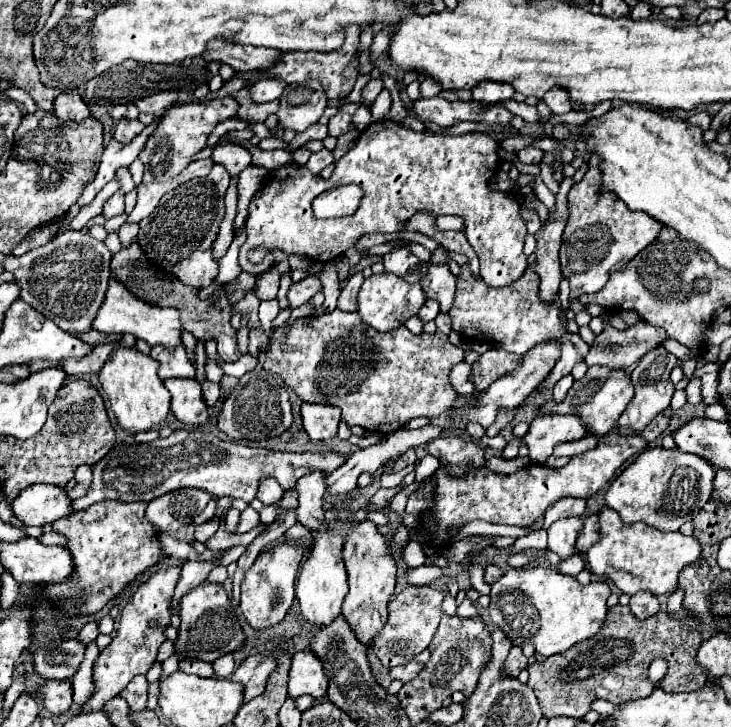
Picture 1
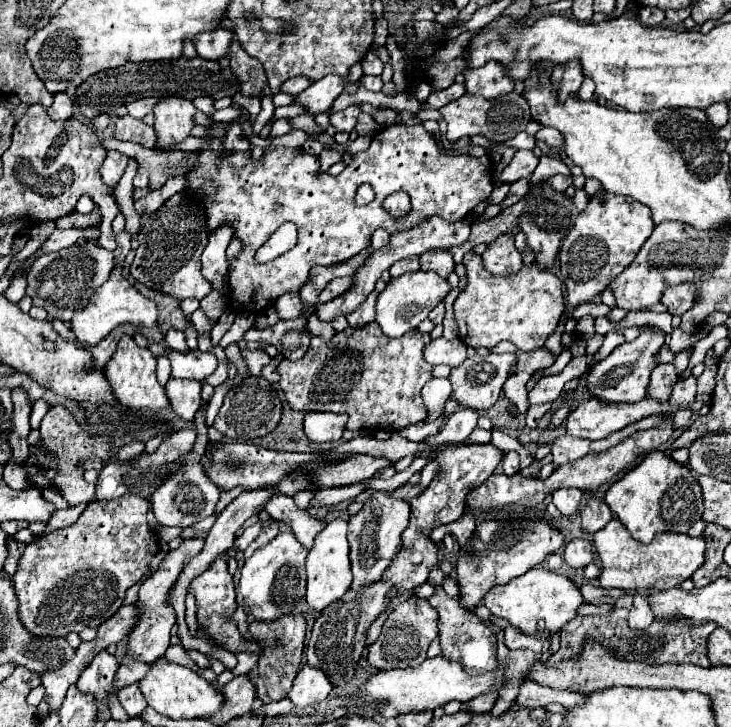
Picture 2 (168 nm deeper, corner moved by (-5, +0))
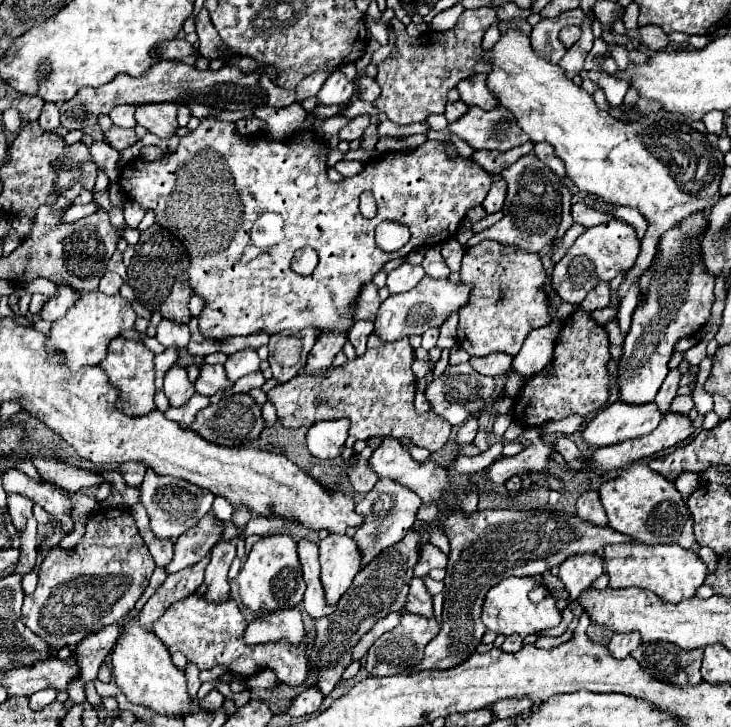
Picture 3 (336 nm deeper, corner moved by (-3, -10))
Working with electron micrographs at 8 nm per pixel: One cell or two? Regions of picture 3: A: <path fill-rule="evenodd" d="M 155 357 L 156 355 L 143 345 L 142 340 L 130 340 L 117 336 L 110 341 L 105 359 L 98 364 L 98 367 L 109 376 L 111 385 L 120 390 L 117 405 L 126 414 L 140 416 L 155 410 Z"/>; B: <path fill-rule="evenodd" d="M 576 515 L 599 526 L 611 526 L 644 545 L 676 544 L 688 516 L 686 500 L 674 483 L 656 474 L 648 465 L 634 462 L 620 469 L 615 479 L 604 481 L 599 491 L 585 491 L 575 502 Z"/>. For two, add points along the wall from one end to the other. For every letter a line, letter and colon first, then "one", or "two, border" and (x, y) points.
A: one
B: two, border (598, 491), (598, 497), (604, 508), (608, 525)

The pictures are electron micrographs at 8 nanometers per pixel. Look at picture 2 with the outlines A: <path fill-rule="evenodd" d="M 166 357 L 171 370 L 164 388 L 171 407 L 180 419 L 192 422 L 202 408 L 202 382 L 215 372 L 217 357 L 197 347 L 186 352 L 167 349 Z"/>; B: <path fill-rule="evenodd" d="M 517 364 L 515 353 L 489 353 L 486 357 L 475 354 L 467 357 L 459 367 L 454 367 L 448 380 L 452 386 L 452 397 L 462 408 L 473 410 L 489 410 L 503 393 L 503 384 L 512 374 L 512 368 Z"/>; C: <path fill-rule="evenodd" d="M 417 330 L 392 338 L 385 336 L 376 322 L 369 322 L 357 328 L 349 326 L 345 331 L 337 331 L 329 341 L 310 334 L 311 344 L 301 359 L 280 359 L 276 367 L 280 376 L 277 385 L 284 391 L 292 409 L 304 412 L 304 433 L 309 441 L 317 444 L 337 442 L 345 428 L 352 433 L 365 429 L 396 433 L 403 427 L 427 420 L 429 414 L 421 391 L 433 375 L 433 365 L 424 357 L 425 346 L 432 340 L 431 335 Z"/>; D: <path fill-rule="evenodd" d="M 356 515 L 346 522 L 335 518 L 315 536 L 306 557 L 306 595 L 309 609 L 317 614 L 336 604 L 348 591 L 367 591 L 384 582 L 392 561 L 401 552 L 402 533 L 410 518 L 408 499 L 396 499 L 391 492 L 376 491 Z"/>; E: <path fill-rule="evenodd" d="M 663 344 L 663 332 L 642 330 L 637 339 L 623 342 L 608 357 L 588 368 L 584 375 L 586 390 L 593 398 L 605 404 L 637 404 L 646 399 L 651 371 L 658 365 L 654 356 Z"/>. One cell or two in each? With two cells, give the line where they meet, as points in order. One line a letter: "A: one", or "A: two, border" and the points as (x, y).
A: two, border (168, 377), (188, 378), (201, 382)
B: one
C: two, border (304, 412), (312, 410), (343, 413), (347, 417), (346, 427)
D: two, border (348, 522), (345, 536), (349, 548), (349, 567), (352, 575), (350, 589)
E: one

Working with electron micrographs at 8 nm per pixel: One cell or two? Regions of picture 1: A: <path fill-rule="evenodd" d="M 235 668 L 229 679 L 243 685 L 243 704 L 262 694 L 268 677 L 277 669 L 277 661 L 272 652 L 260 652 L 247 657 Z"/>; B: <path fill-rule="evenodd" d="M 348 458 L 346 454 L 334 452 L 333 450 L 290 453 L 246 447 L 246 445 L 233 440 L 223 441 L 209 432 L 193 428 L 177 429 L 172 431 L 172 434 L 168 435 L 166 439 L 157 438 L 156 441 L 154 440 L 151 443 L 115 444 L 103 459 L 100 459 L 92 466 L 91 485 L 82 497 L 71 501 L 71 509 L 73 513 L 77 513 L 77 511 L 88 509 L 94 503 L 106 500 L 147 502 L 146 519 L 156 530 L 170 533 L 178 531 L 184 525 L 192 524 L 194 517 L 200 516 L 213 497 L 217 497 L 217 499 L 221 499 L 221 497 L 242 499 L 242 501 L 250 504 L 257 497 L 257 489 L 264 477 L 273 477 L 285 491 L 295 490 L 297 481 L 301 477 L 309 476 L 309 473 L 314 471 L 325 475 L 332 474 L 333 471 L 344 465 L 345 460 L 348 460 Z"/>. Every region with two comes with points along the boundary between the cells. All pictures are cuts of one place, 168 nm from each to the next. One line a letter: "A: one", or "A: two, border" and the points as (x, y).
A: one
B: two, border (213, 496), (201, 488), (183, 487), (165, 492), (147, 502)

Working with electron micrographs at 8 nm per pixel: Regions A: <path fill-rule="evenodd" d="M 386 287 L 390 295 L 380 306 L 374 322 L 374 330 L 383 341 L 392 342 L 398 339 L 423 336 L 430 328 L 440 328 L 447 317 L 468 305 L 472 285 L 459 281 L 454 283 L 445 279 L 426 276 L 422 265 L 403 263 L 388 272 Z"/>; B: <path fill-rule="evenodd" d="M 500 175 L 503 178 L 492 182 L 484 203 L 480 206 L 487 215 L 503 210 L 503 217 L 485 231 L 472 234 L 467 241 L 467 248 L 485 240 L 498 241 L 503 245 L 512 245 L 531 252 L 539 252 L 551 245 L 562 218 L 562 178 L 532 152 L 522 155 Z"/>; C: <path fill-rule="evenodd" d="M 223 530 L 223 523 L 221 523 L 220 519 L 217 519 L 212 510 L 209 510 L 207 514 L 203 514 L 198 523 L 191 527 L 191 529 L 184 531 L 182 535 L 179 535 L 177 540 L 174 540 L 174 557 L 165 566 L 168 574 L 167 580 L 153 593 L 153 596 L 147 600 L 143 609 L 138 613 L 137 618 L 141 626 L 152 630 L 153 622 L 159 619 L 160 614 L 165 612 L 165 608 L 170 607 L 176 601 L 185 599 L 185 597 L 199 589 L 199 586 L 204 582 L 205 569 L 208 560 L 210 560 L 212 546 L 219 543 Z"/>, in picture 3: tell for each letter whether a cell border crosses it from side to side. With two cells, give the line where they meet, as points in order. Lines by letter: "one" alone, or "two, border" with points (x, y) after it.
A: two, border (425, 276), (409, 290), (391, 294)
B: two, border (503, 178), (506, 183), (503, 209)
C: two, border (209, 554), (189, 566), (168, 574)

